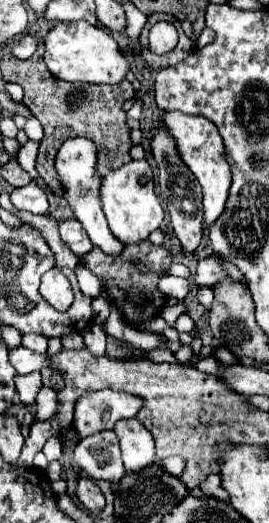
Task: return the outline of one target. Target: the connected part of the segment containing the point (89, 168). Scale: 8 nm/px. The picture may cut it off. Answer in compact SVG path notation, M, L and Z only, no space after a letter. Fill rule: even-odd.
M74 137L74 139L64 141L64 145L60 147L58 157L56 157L56 169L66 187L64 199L70 203L76 219L82 223L82 227L88 233L94 247L100 247L100 251L106 255L124 253L126 245L112 235L112 231L108 229L106 217L102 213L102 207L100 207L100 193L98 193L100 177L96 175L96 147L92 145L92 141L88 141L84 137Z

